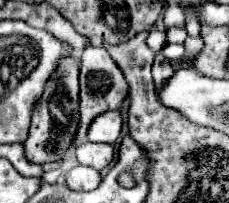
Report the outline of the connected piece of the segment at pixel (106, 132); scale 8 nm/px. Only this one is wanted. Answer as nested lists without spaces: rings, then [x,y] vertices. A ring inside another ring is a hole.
[[[108,111],[98,115],[90,127],[88,127],[88,135],[86,139],[92,143],[114,143],[120,135],[122,129],[122,119],[118,111]]]

